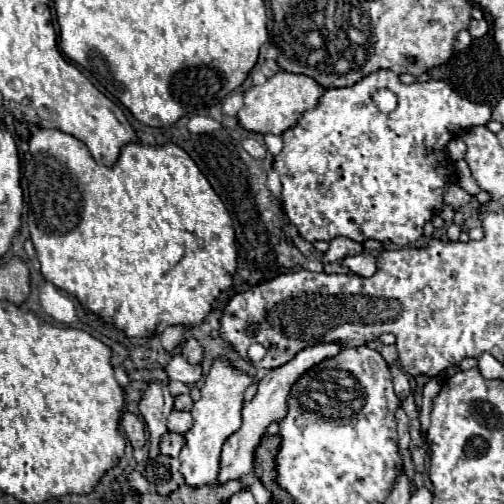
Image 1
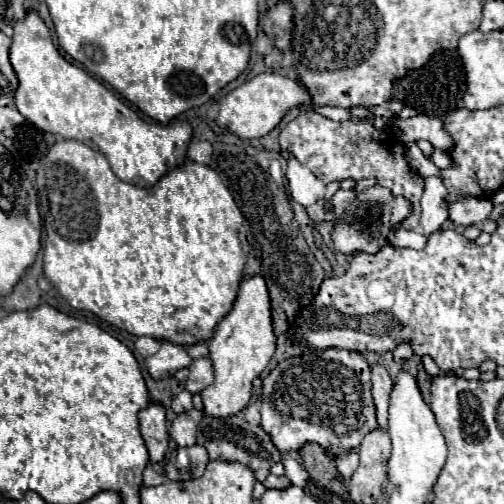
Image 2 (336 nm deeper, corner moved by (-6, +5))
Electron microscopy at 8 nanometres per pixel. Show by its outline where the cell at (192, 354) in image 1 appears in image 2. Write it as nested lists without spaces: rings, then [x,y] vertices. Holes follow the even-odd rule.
[[[198,358],[190,366],[190,376],[186,380],[186,390],[190,394],[202,392],[206,386],[212,384],[212,380],[214,380],[214,374],[212,374],[210,358]]]

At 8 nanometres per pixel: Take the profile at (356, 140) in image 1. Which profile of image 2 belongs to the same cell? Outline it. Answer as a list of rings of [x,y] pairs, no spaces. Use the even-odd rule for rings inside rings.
[[[364,106],[352,108],[350,120],[344,122],[334,122],[314,110],[308,110],[282,128],[280,148],[292,154],[302,166],[306,166],[316,178],[320,178],[326,184],[346,178],[352,180],[374,178],[376,184],[388,188],[392,196],[402,196],[412,204],[410,216],[404,218],[396,228],[416,230],[420,226],[420,214],[422,214],[420,198],[424,194],[424,178],[410,168],[406,160],[406,148],[398,140],[398,136],[390,128],[384,130],[376,128],[372,122],[368,122],[370,118],[374,118],[374,114]]]

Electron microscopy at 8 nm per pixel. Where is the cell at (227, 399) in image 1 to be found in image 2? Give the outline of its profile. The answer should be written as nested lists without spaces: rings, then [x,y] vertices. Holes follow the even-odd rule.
[[[252,276],[240,282],[236,302],[218,322],[214,336],[208,342],[208,350],[214,364],[214,384],[202,390],[204,414],[212,418],[236,416],[252,398],[252,380],[260,376],[276,350],[276,336],[270,320],[270,298],[264,278]]]

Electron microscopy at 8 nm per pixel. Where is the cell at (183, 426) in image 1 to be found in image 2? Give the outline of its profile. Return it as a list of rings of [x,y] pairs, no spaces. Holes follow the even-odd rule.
[[[192,408],[188,412],[178,414],[168,432],[178,446],[192,446],[196,442],[196,430],[200,420],[202,420],[202,412]]]

